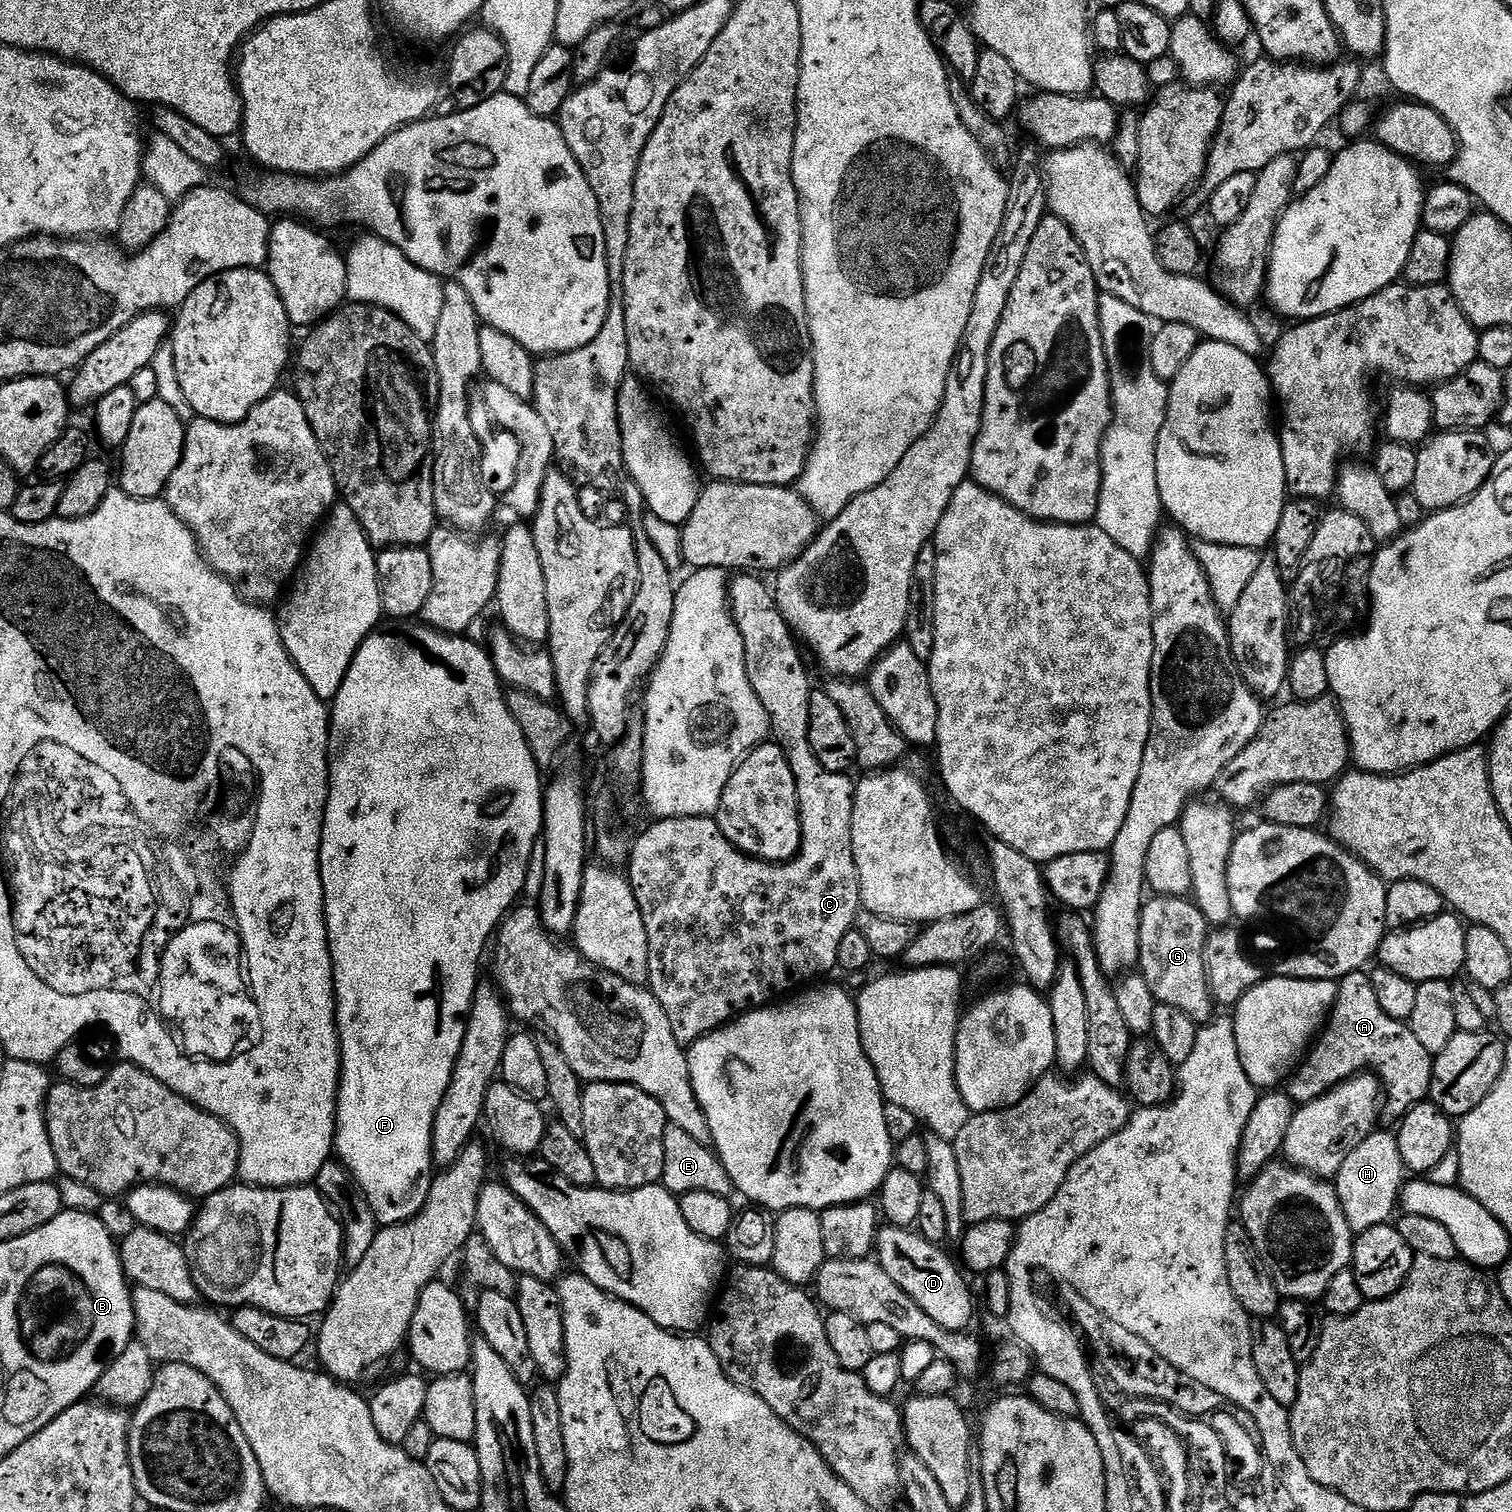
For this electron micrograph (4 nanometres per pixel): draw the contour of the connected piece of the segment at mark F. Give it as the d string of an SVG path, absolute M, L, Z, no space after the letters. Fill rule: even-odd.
M396 622L396 623L393 623L393 624L392 624L392 625L391 625L391 626L392 626L392 627L393 627L393 628L384 628L384 627L381 627L381 628L380 628L380 629L379 629L379 630L377 630L377 631L375 631L375 632L371 632L371 634L369 634L369 636L367 636L367 637L366 637L366 638L365 638L365 639L364 639L364 641L363 641L363 642L362 642L362 646L361 646L361 647L360 647L360 649L359 649L359 650L357 650L357 652L356 652L356 656L355 656L355 658L354 658L354 659L353 659L353 660L352 660L352 665L351 665L351 666L350 666L350 670L349 670L349 671L348 671L348 673L347 673L347 674L346 674L346 678L345 678L345 679L344 679L344 681L343 681L343 682L342 682L342 690L338 690L338 694L337 694L337 695L336 695L336 698L335 698L335 700L333 700L333 701L331 701L331 704L330 704L330 723L329 723L329 725L328 725L328 801L327 801L327 802L326 802L326 806L325 806L325 807L324 807L324 825L323 825L323 826L322 826L322 838L321 838L321 839L320 839L320 877L321 877L321 878L322 878L322 890L323 890L323 891L324 891L324 921L325 921L325 922L326 922L326 930L327 930L327 931L328 931L328 949L329 949L329 950L330 950L330 954L331 954L331 955L332 955L332 977L333 977L333 978L334 978L334 982L335 982L335 983L336 983L336 990L335 990L335 993L334 993L334 995L335 995L335 997L336 997L336 1030L337 1030L337 1032L339 1032L339 1033L340 1033L340 1089L339 1089L339 1090L338 1090L338 1094L337 1094L337 1095L336 1095L336 1143L335 1143L335 1145L334 1145L334 1152L335 1152L335 1155L336 1155L336 1156L337 1156L337 1157L338 1157L338 1160L339 1160L339 1163L341 1163L341 1164L343 1164L343 1165L344 1165L344 1167L345 1167L345 1168L347 1168L347 1170L348 1170L348 1174L349 1174L349 1176L351 1176L351 1177L352 1177L352 1179L353 1179L353 1181L354 1181L354 1184L355 1184L355 1187L356 1187L356 1188L357 1188L357 1189L358 1189L358 1191L359 1191L359 1193L360 1193L360 1195L361 1195L361 1196L363 1196L363 1197L364 1197L364 1200L365 1200L365 1202L367 1202L367 1203L368 1203L368 1205L369 1205L369 1206L370 1206L370 1210L371 1210L371 1211L372 1211L372 1213L373 1213L373 1214L375 1214L375 1215L376 1215L376 1219L377 1219L377 1221L379 1221L379 1223L380 1223L380 1224L381 1224L381 1225L384 1225L384 1226L387 1226L387 1225L390 1225L390 1224L405 1224L405 1223L406 1223L406 1222L407 1222L407 1220L412 1220L412 1219L413 1219L413 1218L415 1218L415 1217L416 1217L416 1216L417 1216L417 1215L418 1215L418 1214L419 1214L419 1212L420 1212L420 1211L421 1211L421 1210L422 1210L422 1206L423 1206L423 1205L424 1205L424 1203L425 1203L425 1202L426 1202L426 1198L427 1198L427 1197L428 1197L428 1186L429 1186L429 1183L430 1183L430 1181L431 1181L431 1180L432 1180L432 1179L433 1179L433 1176L434 1176L434 1165L433 1165L433 1162L432 1162L432 1127L433 1127L433 1126L434 1126L434 1114L435 1114L435 1113L436 1113L436 1111L437 1111L437 1110L438 1110L438 1106L439 1106L439 1105L440 1105L440 1103L441 1103L441 1102L442 1102L442 1094L446 1094L446 1086L450 1086L450 1078L451 1078L451 1077L452 1077L452 1071L453 1071L453 1070L454 1070L454 1066L455 1066L455 1065L456 1065L456 1059L457 1059L457 1058L458 1058L458 1054L459 1054L459 1053L460 1053L460 1051L461 1051L461 1050L462 1050L462 1042L463 1042L463 1041L464 1041L464 1035L465 1035L465 1034L466 1034L466 1030L467 1030L467 1029L468 1029L468 1015L470 1015L470 1014L471 1014L471 1013L472 1013L472 999L474 999L474 998L475 998L475 997L476 997L476 989L477 989L477 987L478 987L478 981L476 981L476 979L478 979L478 978L479 978L479 976L480 976L480 959L482 959L482 958L483 958L483 956L484 956L484 947L486 947L486 946L487 946L487 944L488 944L488 947L489 947L489 944L490 944L490 941L491 941L491 940L492 940L492 939L493 939L493 936L494 936L494 933L495 933L495 932L496 932L496 931L497 931L497 929L499 929L499 927L500 927L500 925L501 925L501 923L502 923L502 921L503 921L503 920L504 920L504 919L505 919L505 917L507 917L507 916L508 916L508 915L509 915L509 913L511 913L511 912L512 912L512 911L513 911L513 908L514 908L514 905L515 905L515 904L516 904L516 903L517 903L517 901L516 901L516 902L515 902L515 900L516 900L516 899L518 899L518 898L520 898L520 899L521 899L521 896L522 896L522 893L523 893L523 891L524 891L524 883L525 883L525 882L526 882L526 878L527 878L527 868L528 868L528 867L529 867L529 866L530 866L530 858L531 858L531 857L532 857L532 855L533 855L533 854L534 854L534 846L535 846L535 845L536 845L536 844L537 844L537 843L538 843L538 841L539 841L539 840L540 840L540 839L541 839L541 836L542 836L542 833L543 833L543 830L544 830L544 789L545 789L545 785L544 785L544 784L543 784L543 783L542 783L542 780L541 780L541 784L540 784L540 776L542 776L542 770L541 770L541 769L540 769L540 768L539 768L539 766L538 766L538 765L537 765L537 764L536 764L536 759L535 759L535 758L534 758L534 754L530 754L530 746L526 746L526 738L525 738L525 737L524 737L524 735L523 735L523 734L522 734L522 729L520 729L520 728L519 728L519 727L518 727L518 722L514 722L514 714L510 714L510 710L509 710L509 709L508 709L508 701L507 701L507 699L506 699L506 692L505 692L505 689L504 689L504 688L503 688L503 687L502 687L502 685L501 685L501 683L500 683L500 679L499 679L499 678L498 678L498 674L497 674L497 673L496 673L496 671L495 671L495 670L494 670L494 666L493 666L493 665L492 665L492 658L491 658L491 655L489 655L489 653L488 653L488 652L487 652L487 651L485 651L485 649L484 649L484 652L483 652L483 650L482 650L482 649L480 649L480 648L479 648L479 646L478 646L478 645L476 645L476 644L475 644L475 642L474 642L474 641L472 641L472 640L464 640L464 639L468 639L468 638L465 638L465 637L464 637L464 636L463 636L463 635L460 635L460 634L449 634L449 633L447 633L447 632L440 632L440 631L438 631L438 629L436 629L436 628L429 628L429 627L428 627L428 625L427 625L427 624L425 624L425 623L423 623L423 622Z

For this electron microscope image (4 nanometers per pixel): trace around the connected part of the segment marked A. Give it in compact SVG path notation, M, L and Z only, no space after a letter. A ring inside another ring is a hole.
M1361 970L1339 981L1336 1004L1328 1013L1328 1019L1318 1039L1311 1045L1306 1058L1300 1061L1295 1071L1288 1077L1286 1093L1294 1105L1308 1104L1329 1092L1331 1088L1337 1088L1343 1080L1369 1072L1379 1080L1383 1095L1386 1097L1382 1104L1383 1115L1403 1118L1415 1104L1423 1104L1429 1099L1432 1090L1433 1059L1433 1053L1428 1052L1418 1042L1418 1038L1414 1038L1411 1027L1405 1021L1390 1018L1390 1014L1382 1011L1382 1006L1378 1006L1378 998L1374 995L1371 975Z

